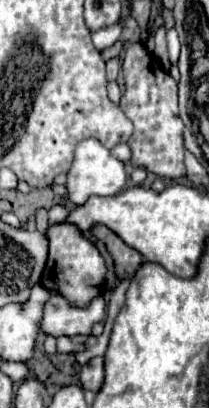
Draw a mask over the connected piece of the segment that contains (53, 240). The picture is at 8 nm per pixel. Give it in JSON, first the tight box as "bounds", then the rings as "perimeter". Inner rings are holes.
{"bounds":[36,211,106,307],"perimeter":[[[36,211],[36,229],[48,237],[48,265],[46,279],[42,285],[46,289],[56,289],[72,307],[88,307],[92,299],[102,295],[106,279],[106,263],[100,251],[82,235],[74,223],[54,223],[48,221],[48,211]]]}

